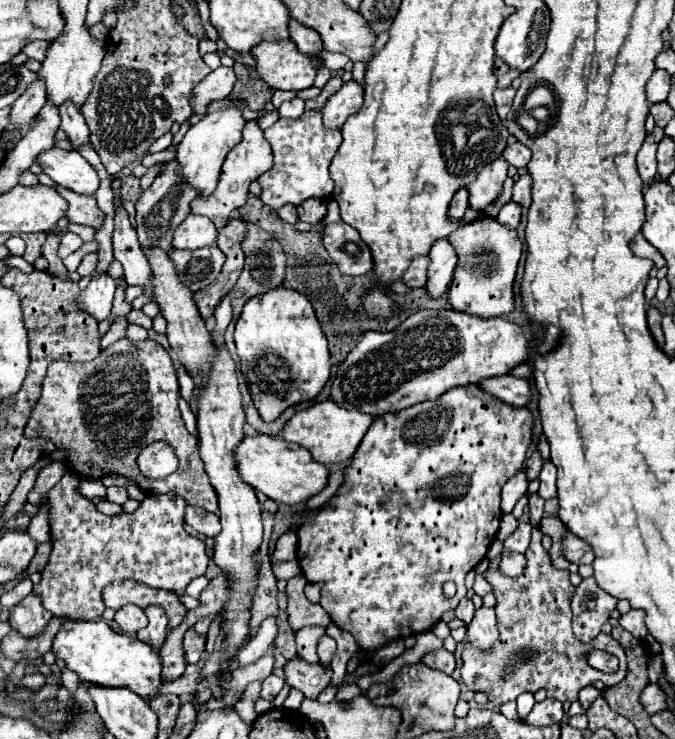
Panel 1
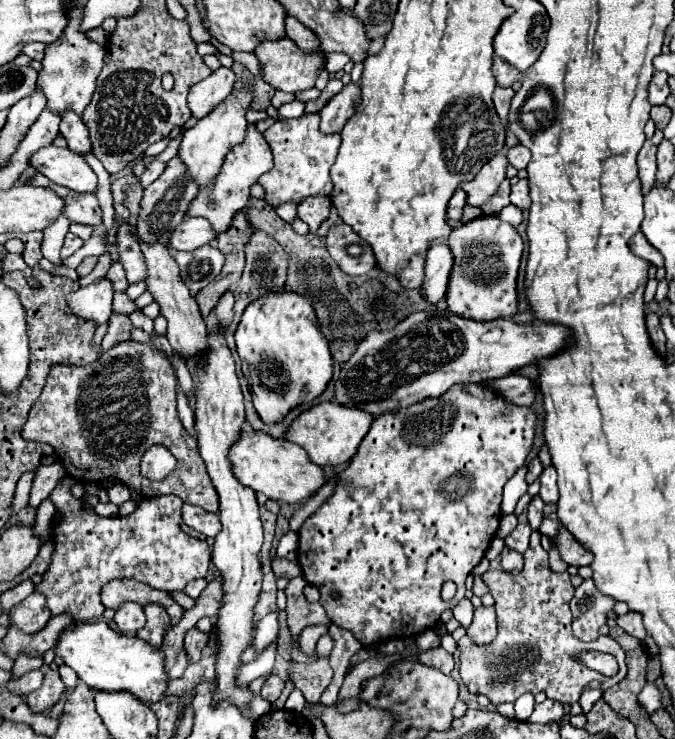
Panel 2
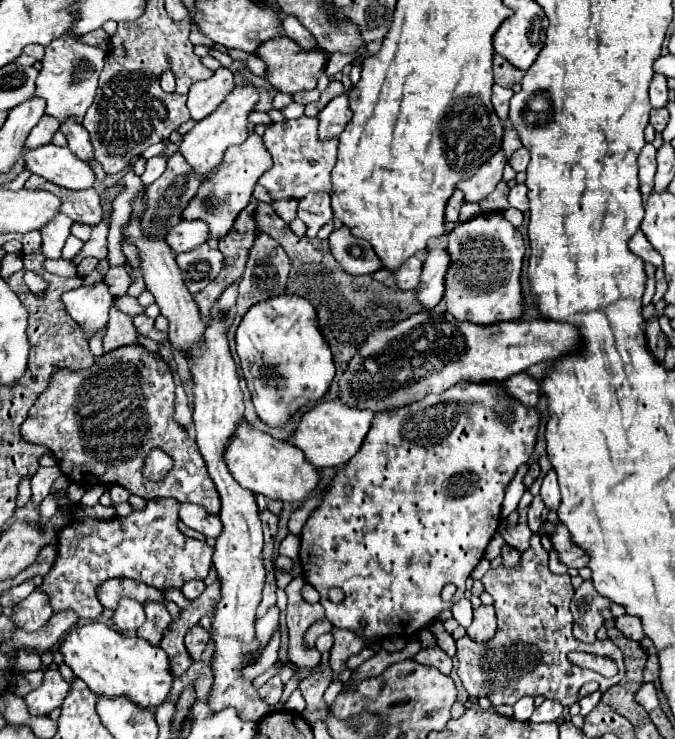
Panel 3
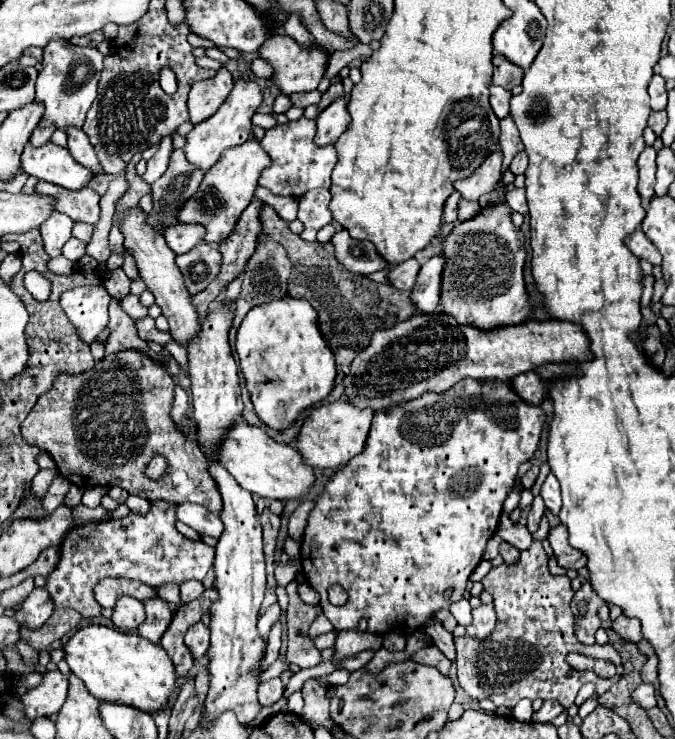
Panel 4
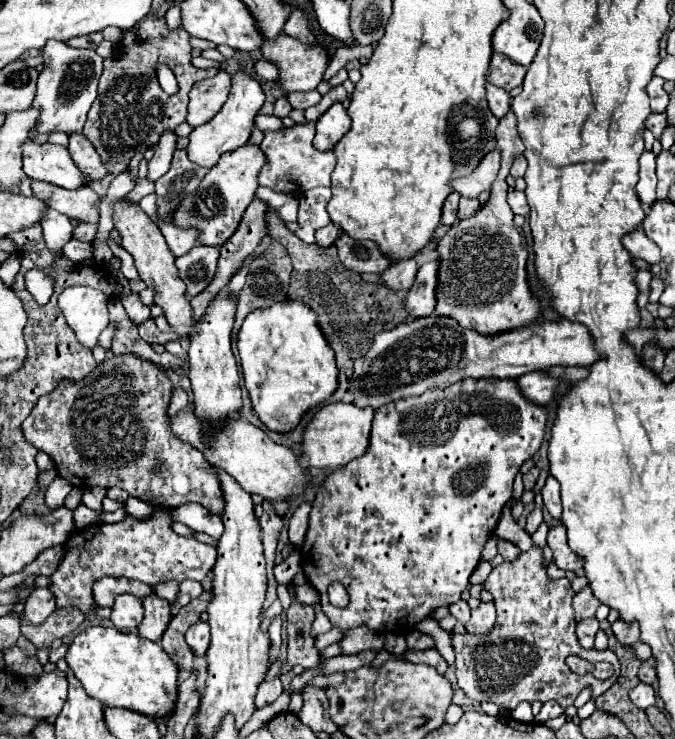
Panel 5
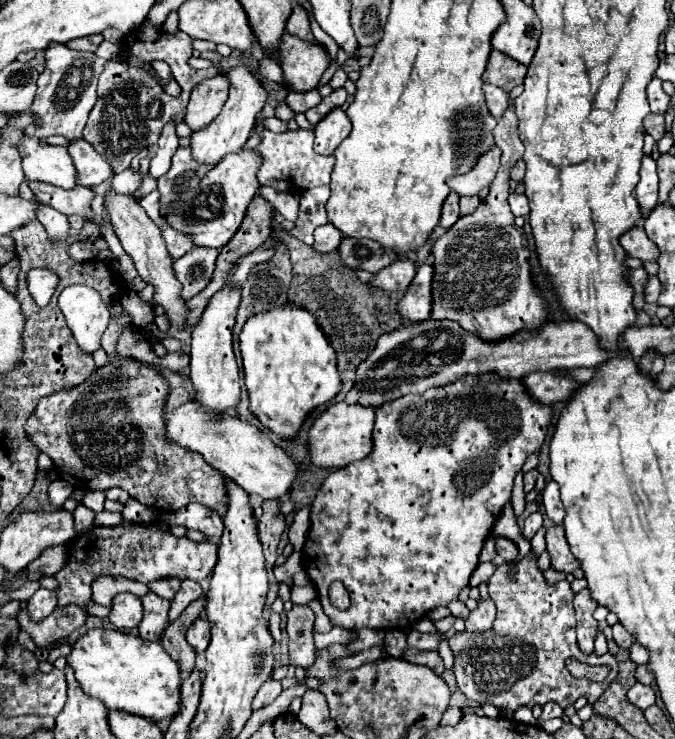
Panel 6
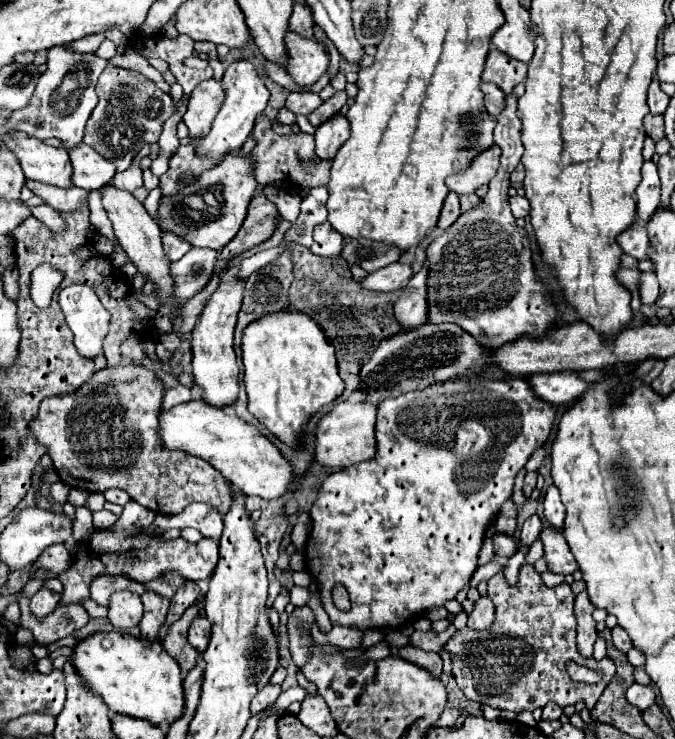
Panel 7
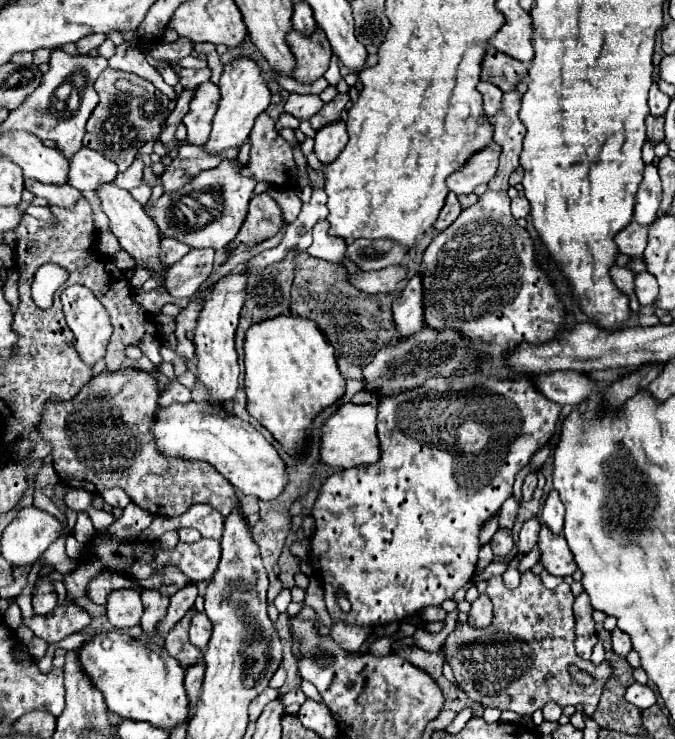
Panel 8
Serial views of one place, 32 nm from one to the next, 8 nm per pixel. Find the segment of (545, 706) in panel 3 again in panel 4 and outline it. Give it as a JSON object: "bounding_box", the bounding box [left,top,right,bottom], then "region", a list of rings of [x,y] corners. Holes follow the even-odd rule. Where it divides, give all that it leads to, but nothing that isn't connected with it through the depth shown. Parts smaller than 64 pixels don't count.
{"bounding_box":[532,700,562,722],"region":[[[546,700],[544,704],[542,704],[542,708],[538,710],[538,712],[534,712],[534,716],[532,716],[532,722],[552,722],[556,716],[560,716],[562,714],[562,704],[556,704],[556,702],[552,702],[552,700]]]}

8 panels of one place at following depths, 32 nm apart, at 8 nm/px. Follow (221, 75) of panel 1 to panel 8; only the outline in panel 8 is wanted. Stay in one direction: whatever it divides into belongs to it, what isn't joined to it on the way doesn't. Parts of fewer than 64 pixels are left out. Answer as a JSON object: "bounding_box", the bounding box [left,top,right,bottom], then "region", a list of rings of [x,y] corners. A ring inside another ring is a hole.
{"bounding_box":[184,80,220,144],"region":[[[212,80],[202,82],[194,90],[194,98],[190,102],[190,110],[184,116],[184,124],[188,128],[188,142],[190,144],[204,144],[204,140],[210,134],[212,118],[216,114],[216,108],[220,104],[220,86]]]}

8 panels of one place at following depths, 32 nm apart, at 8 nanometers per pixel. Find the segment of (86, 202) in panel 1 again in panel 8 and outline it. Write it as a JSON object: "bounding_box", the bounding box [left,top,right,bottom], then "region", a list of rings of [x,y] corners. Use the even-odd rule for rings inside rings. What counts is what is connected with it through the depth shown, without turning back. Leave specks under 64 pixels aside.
{"bounding_box":[24,180,82,208],"region":[[[24,180],[26,188],[30,192],[34,192],[36,196],[42,196],[48,200],[50,206],[58,206],[58,208],[72,208],[76,206],[76,202],[82,198],[82,192],[72,188],[70,184],[66,186],[54,186],[54,184],[42,184],[42,182],[34,182],[34,180]]]}

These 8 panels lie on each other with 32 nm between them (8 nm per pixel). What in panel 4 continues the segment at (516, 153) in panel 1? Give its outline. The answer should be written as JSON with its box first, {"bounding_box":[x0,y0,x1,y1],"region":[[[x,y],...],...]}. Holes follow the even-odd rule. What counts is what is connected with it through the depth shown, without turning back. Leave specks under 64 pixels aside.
{"bounding_box":[510,150,528,174],"region":[[[522,150],[522,152],[518,152],[518,154],[514,156],[514,160],[512,160],[512,164],[510,164],[510,170],[512,170],[514,174],[524,174],[526,166],[528,166],[528,154]]]}

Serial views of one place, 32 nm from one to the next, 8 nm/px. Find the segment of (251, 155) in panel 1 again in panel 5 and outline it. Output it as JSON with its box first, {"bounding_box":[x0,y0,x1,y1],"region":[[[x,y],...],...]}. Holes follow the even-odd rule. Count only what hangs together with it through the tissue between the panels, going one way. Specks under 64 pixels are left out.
{"bounding_box":[174,144,266,246],"region":[[[244,144],[232,152],[224,152],[224,156],[218,160],[216,166],[208,170],[204,180],[200,182],[198,190],[190,196],[186,196],[174,214],[174,224],[180,228],[198,228],[202,230],[200,234],[200,244],[208,246],[220,246],[226,242],[232,232],[236,230],[244,210],[254,198],[254,192],[258,188],[258,174],[262,166],[266,164],[266,156],[256,144]]]}

